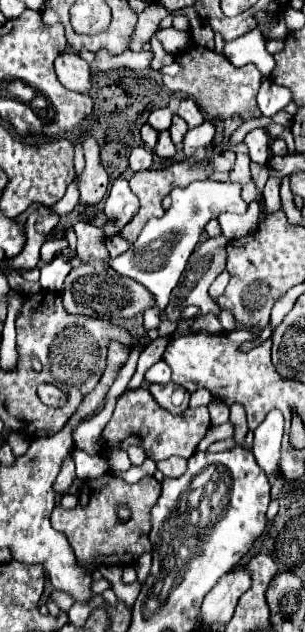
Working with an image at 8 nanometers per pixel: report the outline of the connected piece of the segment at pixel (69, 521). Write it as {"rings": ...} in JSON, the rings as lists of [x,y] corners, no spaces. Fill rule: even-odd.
{"rings":[[[105,472],[99,478],[85,480],[79,492],[79,504],[71,510],[55,506],[51,514],[51,524],[57,532],[63,532],[75,550],[77,560],[91,564],[113,564],[131,566],[143,552],[151,550],[149,542],[149,510],[161,494],[161,484],[153,476],[141,478],[137,484],[127,484],[121,476]],[[117,504],[127,504],[133,516],[127,524],[121,524],[115,516]]]}

